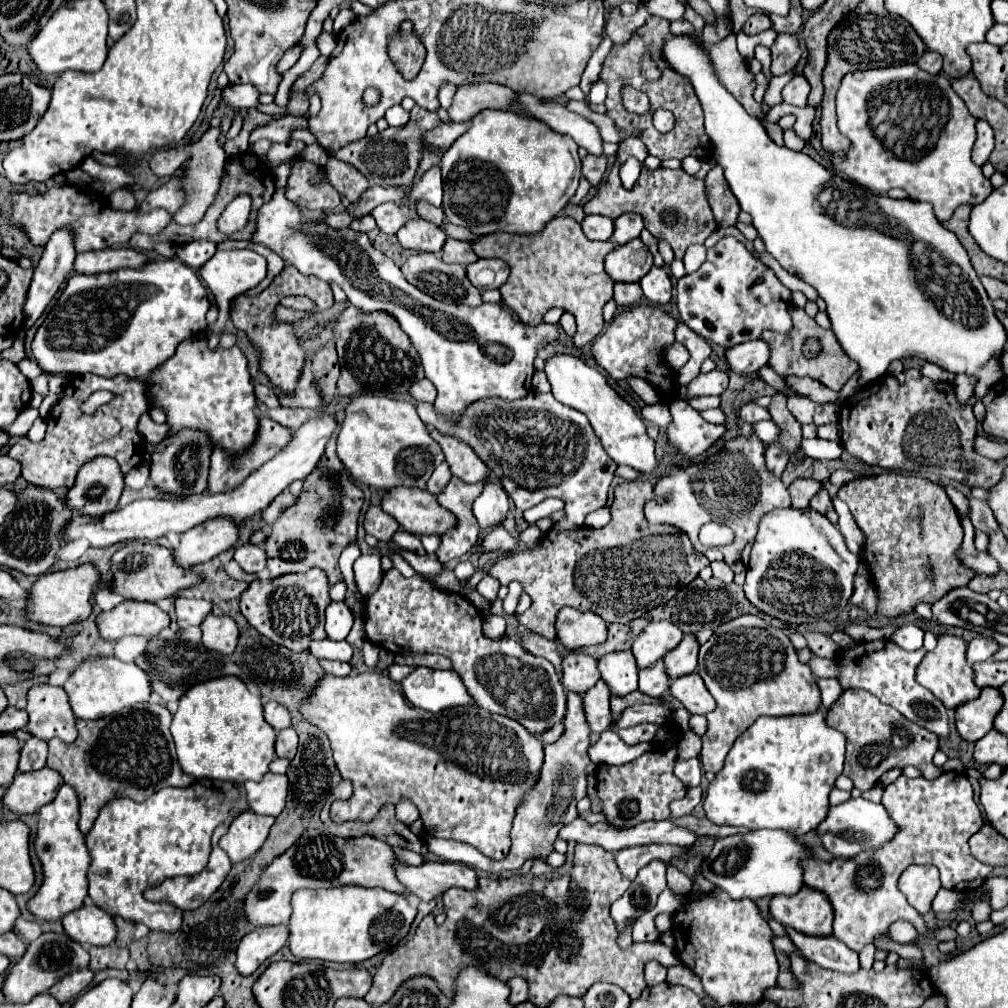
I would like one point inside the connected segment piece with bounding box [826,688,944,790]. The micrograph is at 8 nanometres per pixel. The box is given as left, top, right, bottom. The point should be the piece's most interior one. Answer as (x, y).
(878, 738)

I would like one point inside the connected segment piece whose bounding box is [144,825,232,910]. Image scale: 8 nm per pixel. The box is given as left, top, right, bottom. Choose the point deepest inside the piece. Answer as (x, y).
(188, 892)

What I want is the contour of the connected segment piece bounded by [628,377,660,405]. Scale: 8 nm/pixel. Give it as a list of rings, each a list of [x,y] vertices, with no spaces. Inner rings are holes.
[[[629,377],[628,384],[632,390],[647,404],[652,405],[660,401],[660,394],[656,388],[637,377]]]

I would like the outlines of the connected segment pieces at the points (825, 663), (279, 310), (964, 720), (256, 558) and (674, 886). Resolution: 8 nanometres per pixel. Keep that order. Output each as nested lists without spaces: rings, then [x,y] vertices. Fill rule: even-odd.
[[[812,656],[808,666],[810,666],[810,670],[812,670],[812,674],[816,678],[826,678],[826,676],[836,678],[836,664],[834,664],[834,660],[824,660],[824,658]]]
[[[279,304],[275,309],[275,317],[278,321],[292,323],[299,321],[300,318],[308,318],[309,315],[305,311],[292,310]]]
[[[982,688],[980,696],[972,702],[964,702],[956,708],[956,728],[958,734],[968,740],[976,742],[984,734],[990,732],[994,716],[1002,708],[1002,696],[994,688]]]
[[[242,544],[234,552],[234,560],[240,564],[244,572],[262,572],[266,568],[266,552],[260,546],[254,544]]]
[[[668,864],[668,888],[676,894],[688,894],[692,890],[692,880],[674,864]]]

